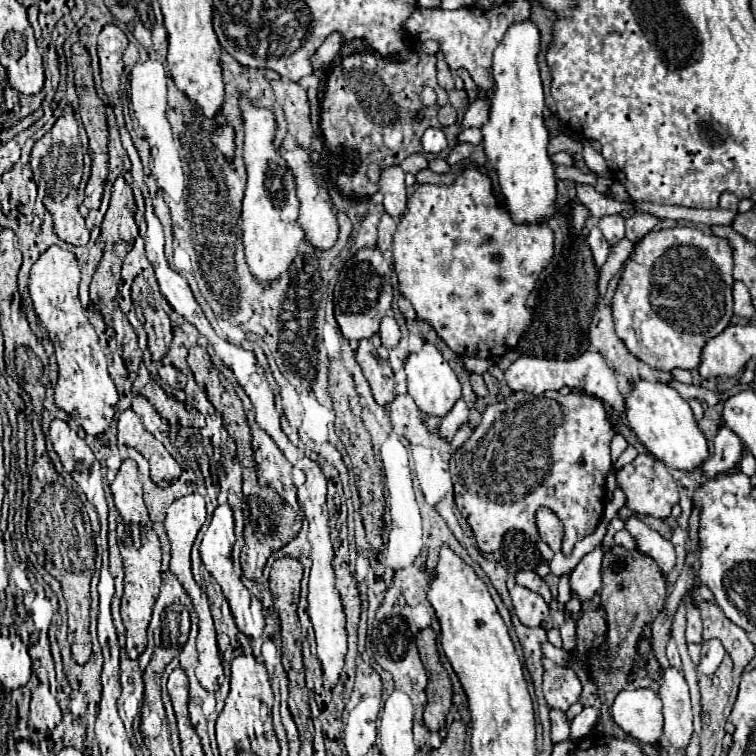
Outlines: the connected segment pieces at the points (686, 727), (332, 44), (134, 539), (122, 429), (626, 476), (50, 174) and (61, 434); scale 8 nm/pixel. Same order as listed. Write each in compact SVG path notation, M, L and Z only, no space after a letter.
M675 667L661 671L657 697L663 703L663 737L673 749L683 749L693 733L693 711L689 703L689 689L683 673Z
M331 33L315 53L313 69L325 69L339 55L339 47L343 45L343 39L345 39L343 33Z
M125 459L115 481L111 483L115 507L119 511L119 525L117 525L117 543L125 563L125 593L121 599L121 617L126 629L126 652L133 660L133 649L141 655L147 647L147 625L151 621L151 611L161 587L161 547L159 537L153 531L141 483L137 479L137 463L133 459Z
M123 411L119 415L119 445L129 445L137 449L151 465L151 481L159 487L169 485L181 475L179 463L169 455L161 441L157 441L143 425L141 419L131 411Z
M637 455L635 461L631 461L621 471L617 471L617 483L623 487L623 491L627 495L625 505L635 513L645 513L645 515L651 515L651 517L665 519L665 517L671 515L673 505L679 503L677 485L673 481L671 471L651 455Z
M61 115L55 121L53 129L45 133L39 141L35 141L31 151L31 169L37 185L45 183L43 205L53 215L57 237L71 245L87 245L89 229L77 205L77 189L83 177L83 147L79 139L77 121L73 115Z
M53 419L49 437L63 467L71 473L71 477L85 491L87 499L99 513L101 527L107 527L107 501L99 459L93 455L89 445L77 435L77 431L71 429L69 423L63 419Z

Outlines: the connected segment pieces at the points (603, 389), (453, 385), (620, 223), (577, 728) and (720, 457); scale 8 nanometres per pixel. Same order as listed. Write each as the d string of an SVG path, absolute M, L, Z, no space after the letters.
M587 351L575 359L565 359L565 361L537 359L537 357L525 355L525 357L519 357L515 363L509 365L509 369L505 371L505 381L511 387L511 391L529 391L533 395L541 395L549 389L559 391L561 387L567 385L569 389L577 389L577 391L583 391L587 395L593 395L593 397L601 399L603 403L609 403L611 407L625 409L623 395L617 389L617 379L597 351Z
M425 343L421 353L413 353L405 361L405 373L407 373L407 391L417 403L419 411L433 417L445 417L457 399L461 399L461 383L451 369L451 365L441 357L441 353L431 345Z
M605 215L599 219L599 229L603 231L609 245L615 245L625 237L625 221L621 215Z
M585 707L573 721L571 721L571 739L573 741L579 741L583 737L587 737L593 727L597 725L599 721L599 709L597 707Z
M725 425L717 431L715 437L715 453L705 459L697 469L693 469L693 475L707 475L707 477L715 477L719 473L727 473L733 467L737 467L741 463L741 459L745 457L743 451L743 443L741 439L727 429Z

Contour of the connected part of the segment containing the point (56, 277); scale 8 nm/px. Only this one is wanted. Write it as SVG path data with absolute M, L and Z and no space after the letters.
M51 245L31 267L29 293L31 293L37 317L39 317L41 325L47 329L49 339L55 347L55 357L59 363L59 379L55 385L55 403L59 409L73 415L73 419L87 431L87 435L99 435L113 421L115 403L117 403L119 395L117 395L117 389L115 389L115 385L107 373L107 357L99 345L99 337L97 337L93 325L89 323L89 319L87 319L87 315L79 303L79 293L77 293L79 279L81 279L79 275L81 275L81 271L79 271L75 255L67 249L61 249L59 245Z

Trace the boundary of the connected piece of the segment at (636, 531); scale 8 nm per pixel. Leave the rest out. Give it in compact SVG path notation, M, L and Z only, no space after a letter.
M627 517L623 519L625 529L635 537L637 541L637 549L649 557L655 559L655 563L659 565L661 573L667 577L669 571L675 567L675 549L671 545L671 541L663 539L657 531L649 529L643 521L639 521L637 517Z

